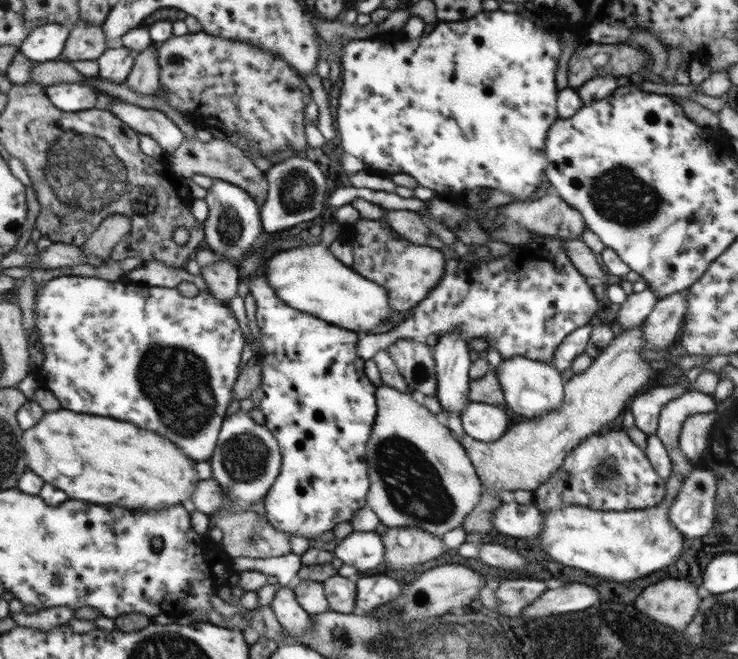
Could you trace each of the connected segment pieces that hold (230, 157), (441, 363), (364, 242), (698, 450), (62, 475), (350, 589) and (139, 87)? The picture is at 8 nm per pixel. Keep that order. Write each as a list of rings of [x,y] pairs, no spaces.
[[[187,138],[170,155],[171,168],[176,176],[184,181],[190,181],[194,174],[202,174],[211,178],[221,178],[226,182],[231,182],[245,191],[255,200],[255,203],[261,207],[265,203],[269,184],[264,172],[250,160],[241,148],[229,143],[228,141],[212,138],[208,142],[202,142],[195,138],[192,141]]]
[[[452,331],[440,336],[433,348],[436,350],[436,374],[439,378],[439,393],[436,397],[443,410],[460,412],[460,415],[469,403],[469,369],[472,361],[467,345],[468,341],[458,331]]]
[[[386,220],[372,221],[372,236],[356,236],[351,243],[353,250],[352,270],[368,279],[382,283],[390,291],[391,306],[396,312],[410,310],[423,301],[440,282],[446,270],[446,260],[442,252],[429,245],[417,245],[399,235],[393,235]]]
[[[716,411],[704,414],[693,414],[684,421],[679,433],[679,447],[686,458],[699,465],[704,449],[707,447],[707,434],[718,419]]]
[[[58,410],[58,412],[46,413],[46,418],[39,422],[34,428],[25,431],[25,448],[28,449],[29,467],[43,476],[48,483],[57,486],[60,490],[66,491],[71,499],[82,500],[92,504],[102,504],[104,506],[120,504],[124,508],[140,508],[140,510],[162,510],[168,506],[182,505],[184,500],[191,498],[195,492],[196,485],[201,481],[198,472],[194,468],[194,459],[190,460],[176,444],[172,444],[168,438],[158,436],[152,430],[144,430],[132,422],[120,422],[116,418],[104,418],[104,416],[92,416],[92,414],[76,414],[74,410]]]
[[[336,574],[325,580],[323,586],[330,604],[330,610],[342,614],[357,612],[355,606],[357,583]]]
[[[152,45],[148,50],[140,53],[127,84],[140,95],[154,94],[160,86],[160,76],[162,76],[162,67],[158,61],[158,49],[156,52]]]

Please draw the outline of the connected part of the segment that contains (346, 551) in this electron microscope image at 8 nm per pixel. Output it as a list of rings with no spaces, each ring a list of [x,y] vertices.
[[[352,531],[344,539],[338,540],[332,551],[343,564],[354,566],[359,572],[372,570],[380,566],[384,560],[385,546],[381,536],[372,532]]]

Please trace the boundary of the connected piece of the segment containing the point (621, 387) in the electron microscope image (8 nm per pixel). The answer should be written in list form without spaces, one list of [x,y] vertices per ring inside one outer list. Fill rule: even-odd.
[[[642,325],[623,330],[588,369],[570,377],[566,382],[566,397],[558,409],[543,417],[532,417],[510,426],[498,440],[492,442],[482,442],[464,434],[461,441],[464,442],[466,455],[470,456],[486,491],[508,499],[516,490],[536,490],[564,464],[582,440],[614,422],[622,414],[626,402],[636,396],[654,374],[650,362],[640,354],[642,348],[646,348]]]

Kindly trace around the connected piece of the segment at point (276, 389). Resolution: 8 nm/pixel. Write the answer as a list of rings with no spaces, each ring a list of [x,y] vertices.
[[[264,277],[248,278],[249,294],[256,303],[256,326],[262,339],[262,384],[252,392],[253,408],[260,408],[279,446],[284,449],[284,474],[276,490],[266,494],[265,521],[295,536],[316,539],[364,507],[370,479],[365,446],[377,415],[376,386],[364,374],[364,360],[356,354],[358,333],[332,325],[315,315],[288,306]]]

